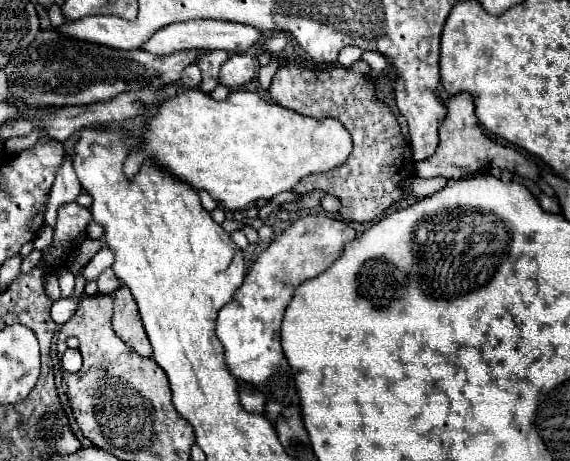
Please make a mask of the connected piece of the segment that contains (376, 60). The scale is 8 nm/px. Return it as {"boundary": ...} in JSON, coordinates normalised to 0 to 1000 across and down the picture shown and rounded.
{"boundary":[[[637,113],[637,130],[651,143],[651,148],[675,148],[679,143],[679,130],[675,130],[675,121],[668,121],[668,117],[661,117],[661,113]]]}

